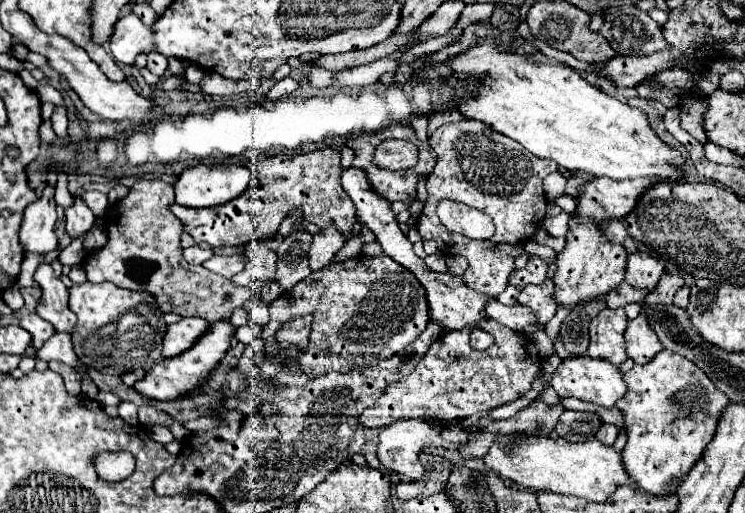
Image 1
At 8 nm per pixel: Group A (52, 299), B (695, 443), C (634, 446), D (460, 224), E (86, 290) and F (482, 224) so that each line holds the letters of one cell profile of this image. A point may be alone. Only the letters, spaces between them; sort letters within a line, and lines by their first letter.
A
B C
D F
E

